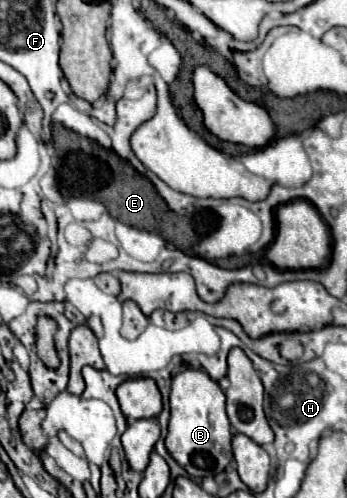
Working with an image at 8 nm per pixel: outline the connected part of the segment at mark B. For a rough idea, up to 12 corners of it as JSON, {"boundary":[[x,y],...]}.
{"boundary":[[203,370],[171,384],[165,446],[189,476],[233,460],[225,394]]}

